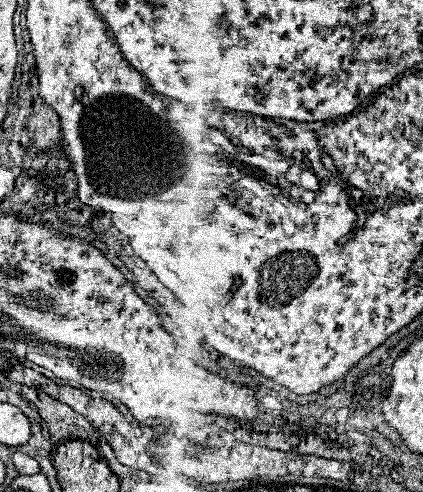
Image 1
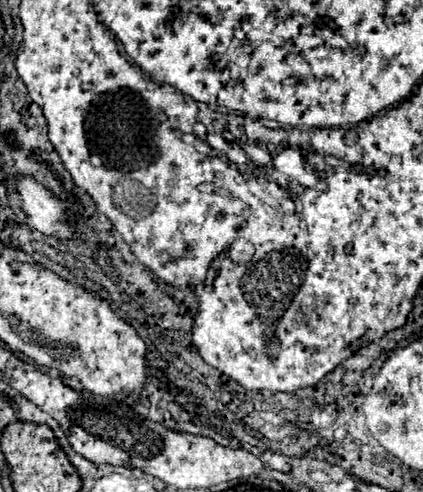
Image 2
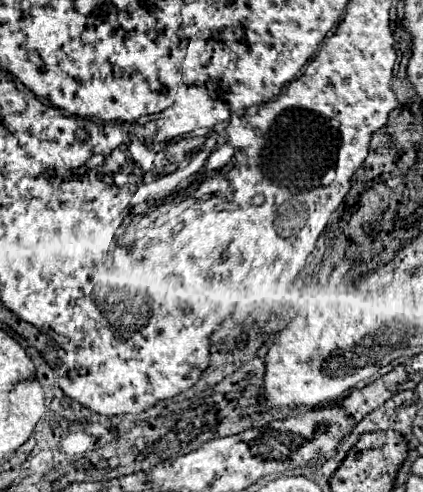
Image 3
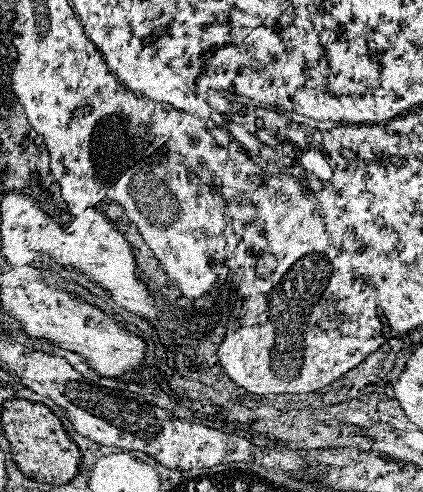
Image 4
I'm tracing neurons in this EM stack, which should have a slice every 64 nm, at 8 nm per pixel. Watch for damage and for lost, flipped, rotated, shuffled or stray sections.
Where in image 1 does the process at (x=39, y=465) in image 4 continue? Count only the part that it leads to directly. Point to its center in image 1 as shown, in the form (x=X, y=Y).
(x=88, y=484)

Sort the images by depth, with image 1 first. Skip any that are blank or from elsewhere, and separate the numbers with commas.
1, 3, 2, 4

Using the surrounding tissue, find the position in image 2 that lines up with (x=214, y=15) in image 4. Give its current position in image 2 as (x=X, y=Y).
(x=226, y=12)

